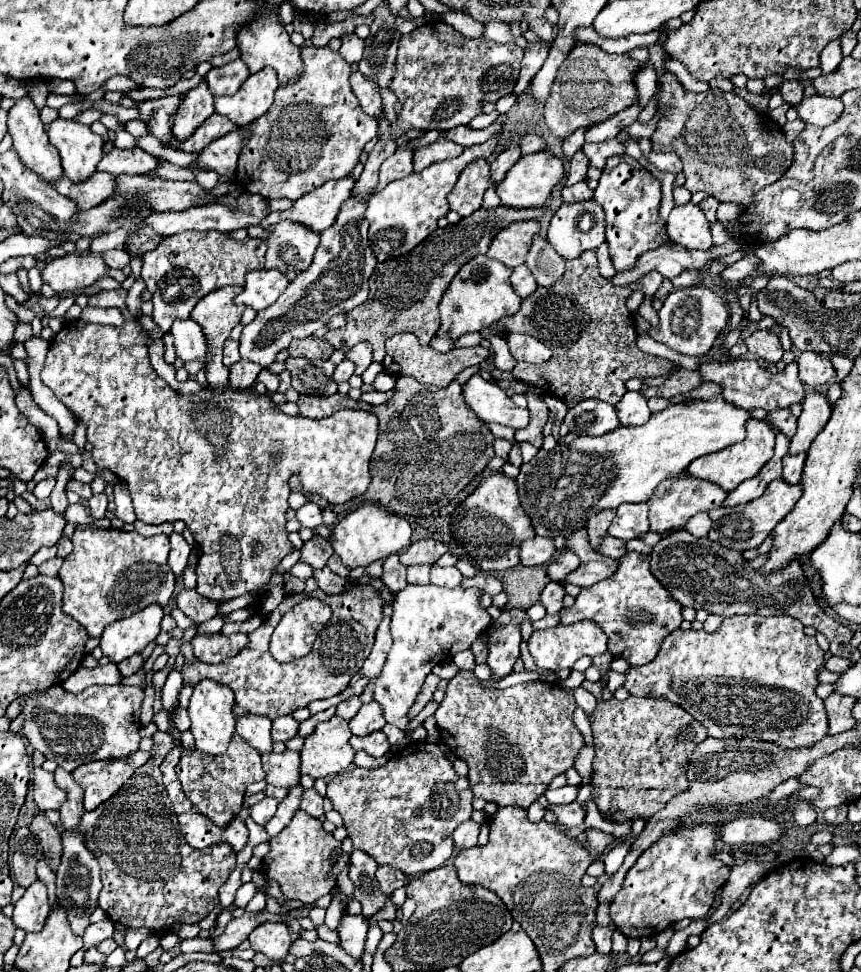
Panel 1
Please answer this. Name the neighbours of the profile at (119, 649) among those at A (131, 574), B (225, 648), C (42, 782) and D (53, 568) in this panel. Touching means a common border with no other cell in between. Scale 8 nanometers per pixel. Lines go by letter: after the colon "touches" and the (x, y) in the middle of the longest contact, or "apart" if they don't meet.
A: touches (130, 615)
B: apart
C: apart
D: apart

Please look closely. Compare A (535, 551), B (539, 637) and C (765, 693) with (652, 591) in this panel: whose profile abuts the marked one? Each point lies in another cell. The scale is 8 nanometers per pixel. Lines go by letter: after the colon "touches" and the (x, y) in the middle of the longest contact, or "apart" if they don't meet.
A: apart
B: touches (593, 623)
C: touches (658, 650)

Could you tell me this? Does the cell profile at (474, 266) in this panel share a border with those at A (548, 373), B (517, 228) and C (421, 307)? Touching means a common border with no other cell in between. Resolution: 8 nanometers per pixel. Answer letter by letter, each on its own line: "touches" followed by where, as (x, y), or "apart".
A: touches (504, 317)
B: touches (499, 261)
C: touches (448, 287)

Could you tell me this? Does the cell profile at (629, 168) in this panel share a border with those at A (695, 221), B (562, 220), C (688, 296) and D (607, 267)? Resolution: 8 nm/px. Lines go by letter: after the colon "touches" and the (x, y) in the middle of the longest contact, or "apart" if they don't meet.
A: touches (666, 231)
B: touches (604, 217)
C: apart
D: touches (610, 256)

